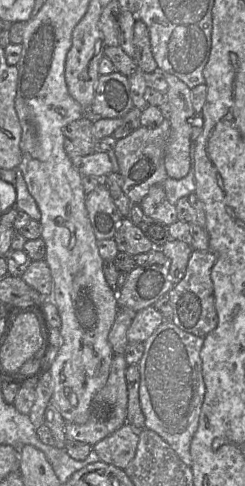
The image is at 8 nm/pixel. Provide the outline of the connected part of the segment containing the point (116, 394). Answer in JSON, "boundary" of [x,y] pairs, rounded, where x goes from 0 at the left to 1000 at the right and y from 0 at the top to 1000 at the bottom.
{"boundary":[[[461,726],[441,780],[376,821],[359,866],[343,872],[269,868],[269,899],[380,918],[514,870],[522,815],[510,765],[518,753],[506,728]]]}

